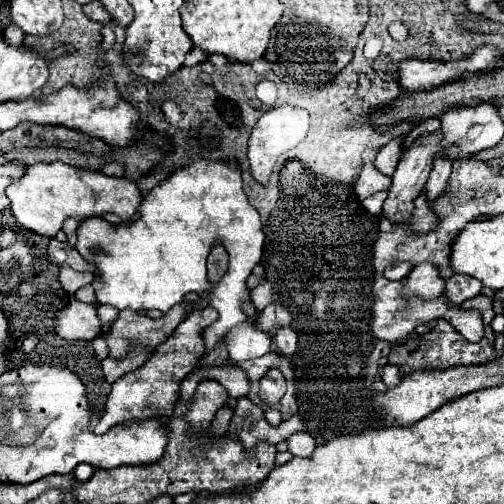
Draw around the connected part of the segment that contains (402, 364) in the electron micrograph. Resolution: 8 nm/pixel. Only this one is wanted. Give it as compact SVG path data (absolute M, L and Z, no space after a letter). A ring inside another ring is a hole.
M478 295L466 303L462 303L462 309L478 309L482 313L482 319L484 319L484 337L482 341L478 343L470 343L466 341L448 321L438 321L436 327L426 333L426 335L414 335L402 343L398 343L388 361L390 363L396 363L402 371L402 375L406 373L412 373L412 371L418 371L418 369L446 369L459 365L478 365L495 360L496 353L494 353L494 345L492 345L492 337L494 337L494 331L492 331L492 319L494 319L494 309L492 309L492 301L486 297L486 295Z

